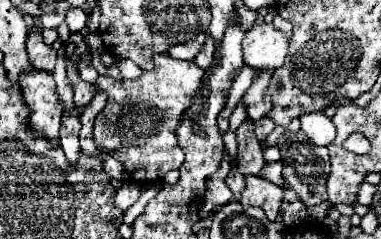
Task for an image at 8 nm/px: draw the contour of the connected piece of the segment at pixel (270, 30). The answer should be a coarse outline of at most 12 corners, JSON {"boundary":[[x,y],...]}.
{"boundary":[[272,23],[244,37],[244,63],[278,69],[288,37]]}

